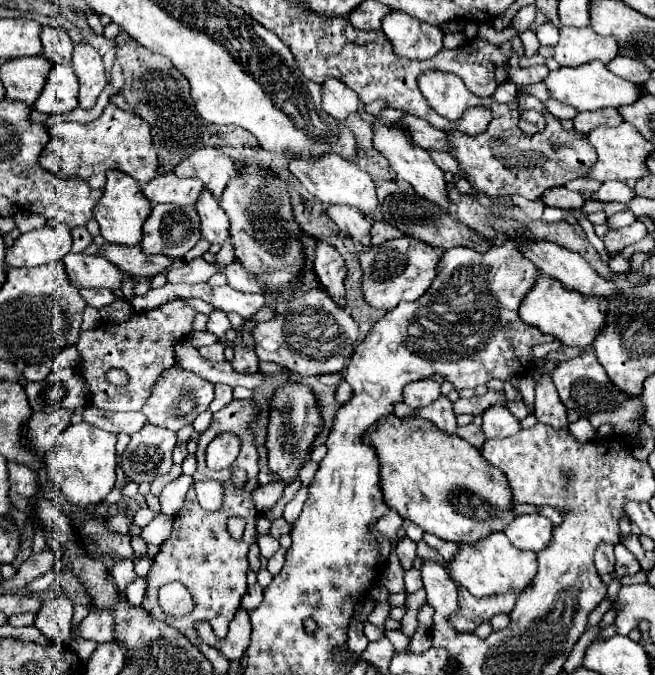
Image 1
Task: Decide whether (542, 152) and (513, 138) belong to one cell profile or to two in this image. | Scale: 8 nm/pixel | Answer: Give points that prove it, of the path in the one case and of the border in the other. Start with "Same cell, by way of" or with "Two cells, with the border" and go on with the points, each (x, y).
Same cell, by way of (524, 153)

